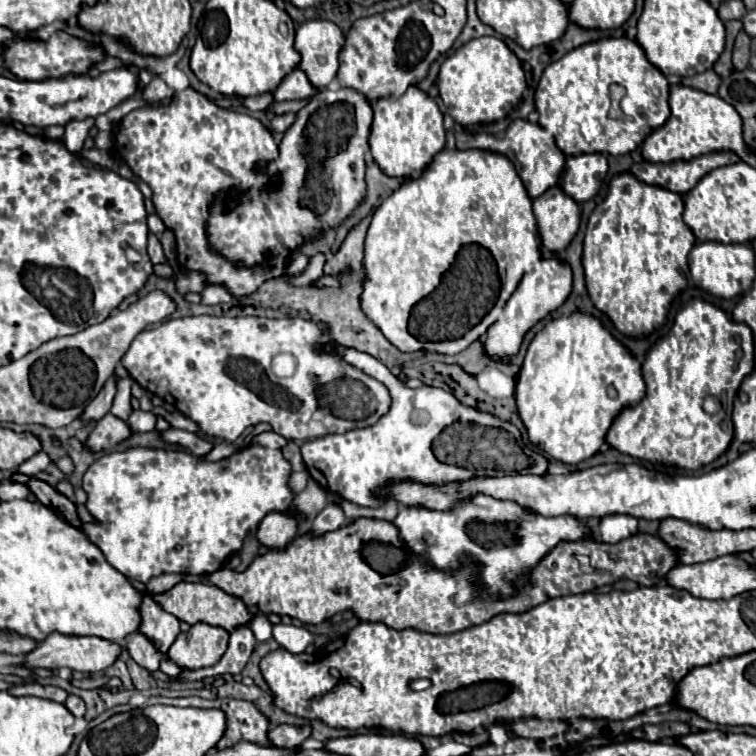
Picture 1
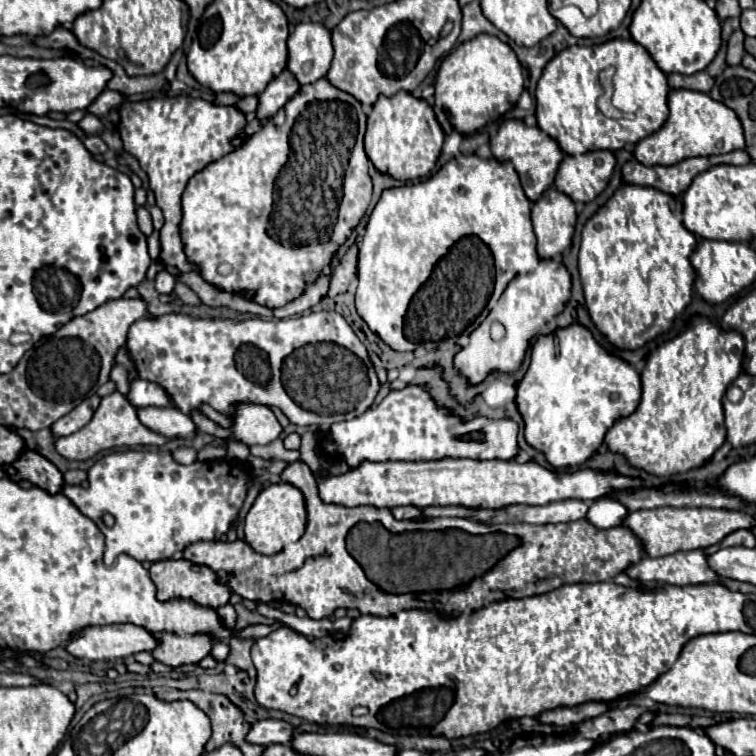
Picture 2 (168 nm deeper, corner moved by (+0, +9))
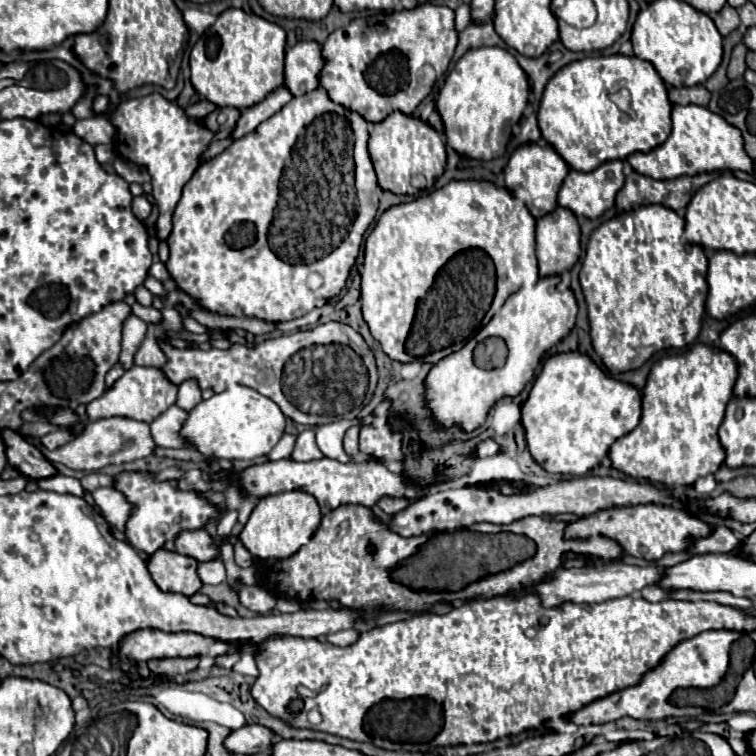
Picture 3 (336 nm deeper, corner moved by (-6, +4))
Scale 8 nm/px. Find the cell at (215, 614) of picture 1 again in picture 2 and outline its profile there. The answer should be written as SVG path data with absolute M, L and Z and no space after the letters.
M163 560L157 564L151 564L149 568L151 580L157 586L157 600L167 602L167 600L193 600L199 606L213 608L217 610L219 606L225 606L231 598L231 588L223 582L219 582L217 574L211 568L201 568L197 564L189 564L189 560Z

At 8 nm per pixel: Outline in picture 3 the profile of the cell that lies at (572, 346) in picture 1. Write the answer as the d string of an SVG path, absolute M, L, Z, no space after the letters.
M559 353L543 363L541 375L521 407L527 447L549 473L583 477L597 467L609 447L639 425L641 393L605 375L587 355Z

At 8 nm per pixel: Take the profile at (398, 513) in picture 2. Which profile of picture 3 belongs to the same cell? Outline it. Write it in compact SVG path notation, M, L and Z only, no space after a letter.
M381 497L381 499L377 501L377 505L379 505L387 515L391 515L391 513L397 513L399 509L405 509L405 507L409 505L409 501L407 501L407 499L399 499L399 497Z

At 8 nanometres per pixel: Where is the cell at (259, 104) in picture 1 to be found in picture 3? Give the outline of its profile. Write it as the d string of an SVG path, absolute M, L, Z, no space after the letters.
M201 99L199 103L185 107L185 115L187 115L189 119L201 119L201 117L205 117L207 113L211 113L211 111L215 111L215 109L217 109L217 107L215 107L213 103Z

